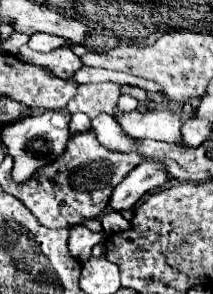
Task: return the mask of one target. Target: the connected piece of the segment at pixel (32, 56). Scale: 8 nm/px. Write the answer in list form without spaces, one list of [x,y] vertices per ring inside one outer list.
[[[21,48],[17,56],[25,62],[33,62],[33,64],[49,68],[49,72],[53,72],[55,76],[59,76],[63,80],[71,80],[75,76],[75,72],[83,66],[81,58],[75,56],[69,48],[57,48],[47,54],[39,54],[29,48]]]

